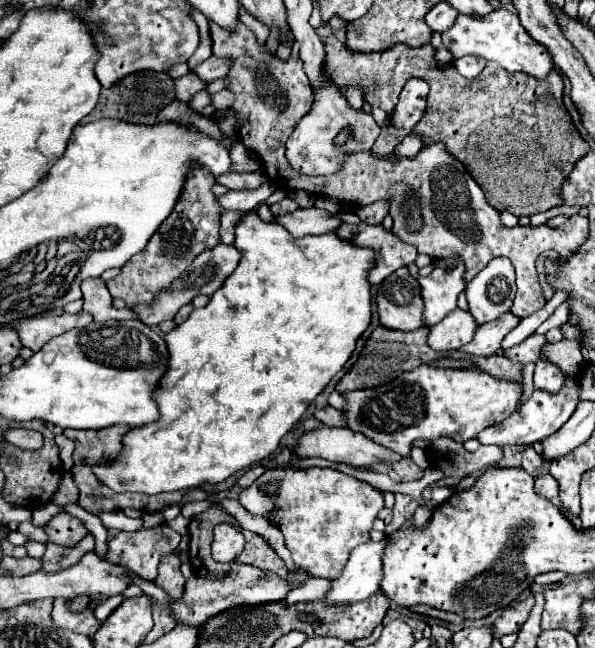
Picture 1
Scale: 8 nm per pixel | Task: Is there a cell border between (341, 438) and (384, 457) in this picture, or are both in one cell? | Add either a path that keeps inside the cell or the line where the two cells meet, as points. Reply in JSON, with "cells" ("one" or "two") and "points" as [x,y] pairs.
{"cells":"one","points":[[363,444]]}

